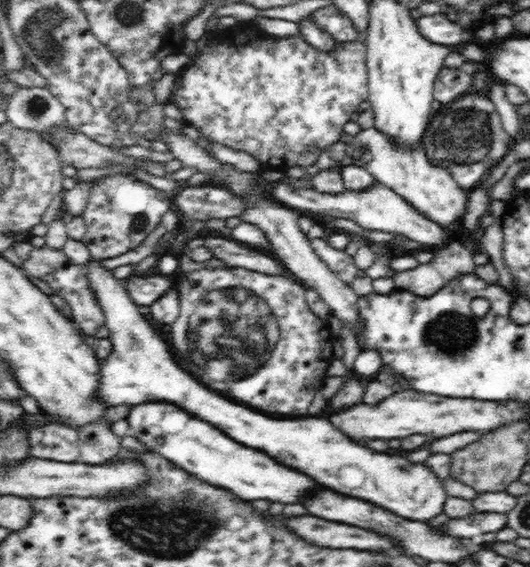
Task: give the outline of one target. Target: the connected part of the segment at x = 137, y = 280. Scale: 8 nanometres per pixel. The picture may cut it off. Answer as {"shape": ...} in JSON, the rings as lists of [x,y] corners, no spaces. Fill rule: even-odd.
{"shape":[[[164,274],[158,276],[130,276],[124,280],[124,286],[130,292],[131,299],[138,306],[150,306],[162,292],[168,289],[176,289],[178,282],[166,278]]]}

